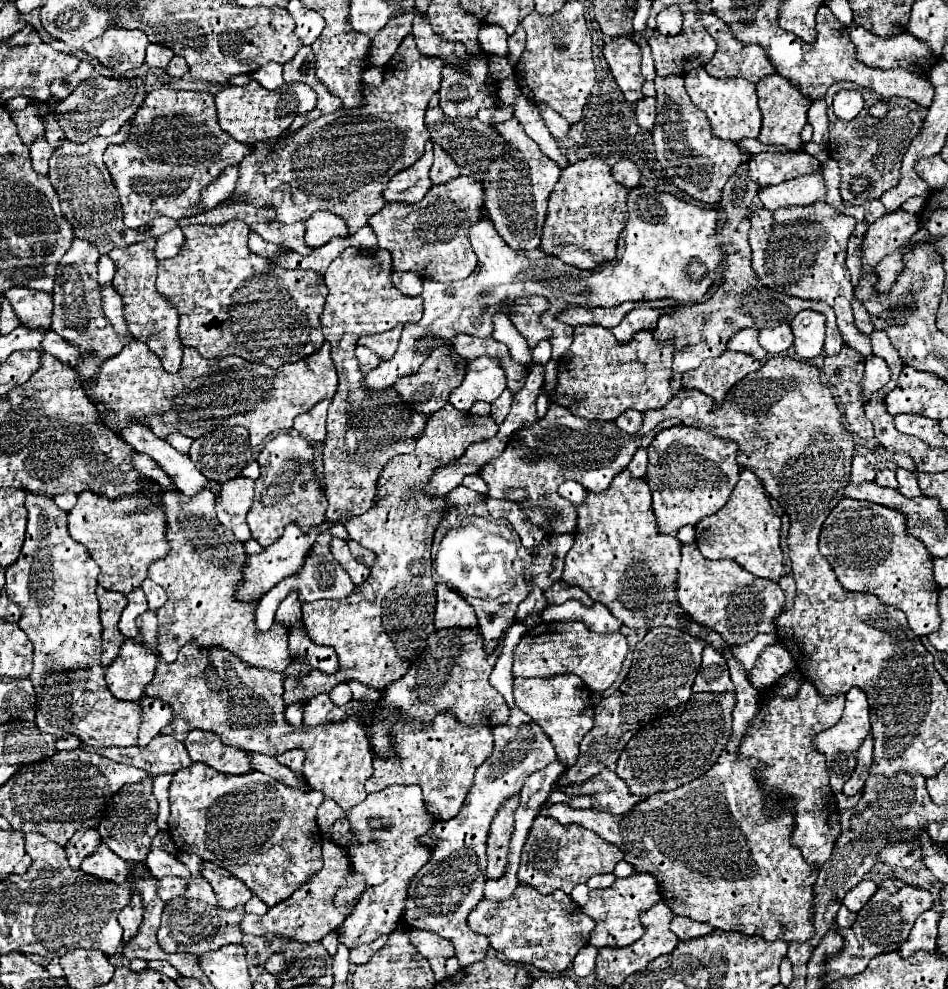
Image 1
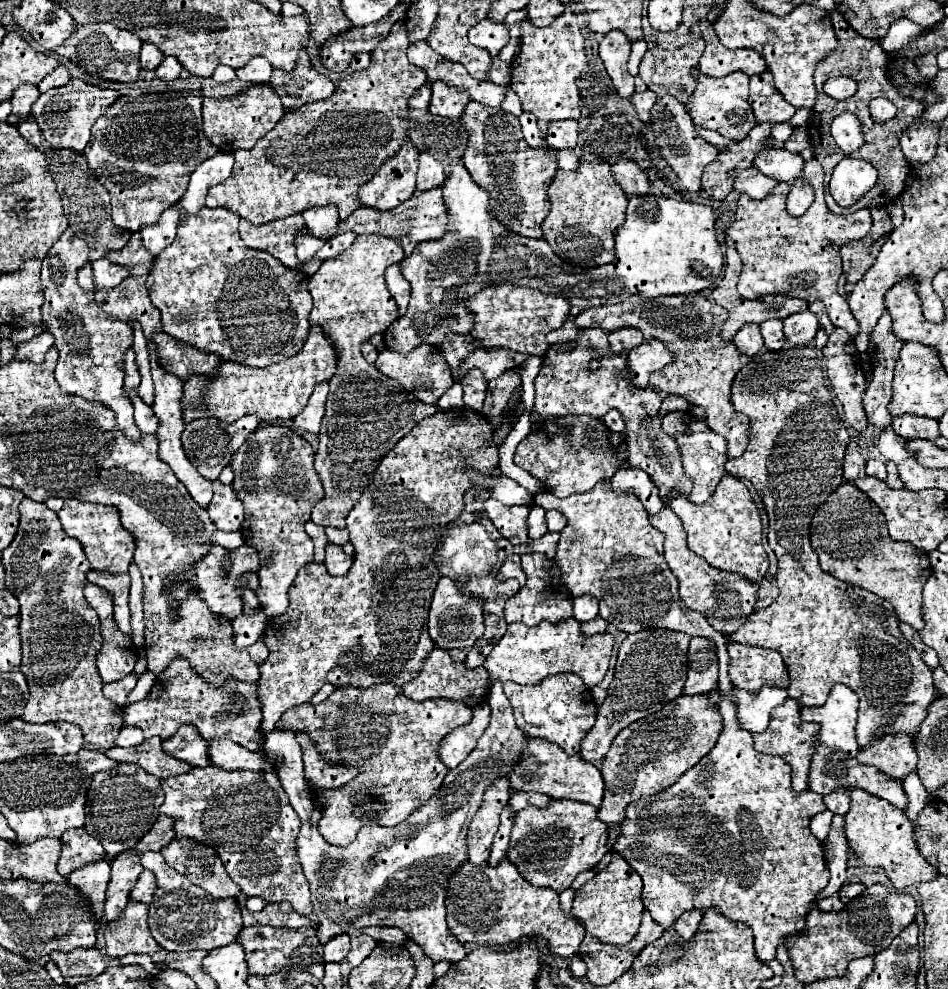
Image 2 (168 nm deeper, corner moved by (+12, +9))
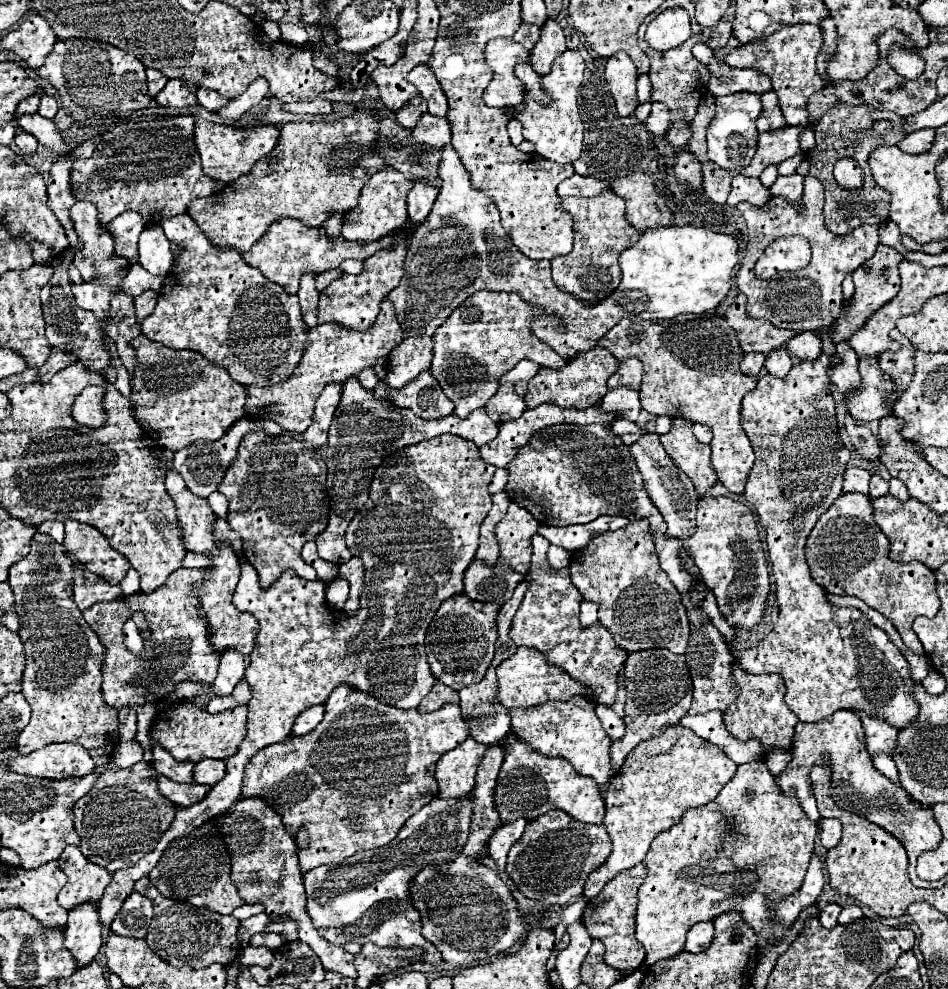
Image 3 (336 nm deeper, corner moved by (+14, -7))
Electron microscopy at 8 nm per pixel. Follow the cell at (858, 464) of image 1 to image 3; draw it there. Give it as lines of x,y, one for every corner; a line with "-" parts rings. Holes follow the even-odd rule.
848,468
844,474
844,492
860,492
868,494
870,472
864,468

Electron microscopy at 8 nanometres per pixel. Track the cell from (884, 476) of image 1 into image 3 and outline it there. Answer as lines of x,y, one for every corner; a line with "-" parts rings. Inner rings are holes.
874,474
872,480
870,480
870,498
878,498
878,496
884,496
884,494
888,494
888,482

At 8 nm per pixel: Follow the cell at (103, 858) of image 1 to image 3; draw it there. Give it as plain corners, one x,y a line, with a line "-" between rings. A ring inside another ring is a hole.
82,904
68,912
64,946
68,946
72,958
78,960
78,968
88,966
96,958
102,946
102,932
96,904

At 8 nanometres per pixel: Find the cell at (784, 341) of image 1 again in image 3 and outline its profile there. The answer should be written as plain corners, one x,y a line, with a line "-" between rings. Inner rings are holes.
778,348
776,352
772,352
772,354
766,358
766,370
768,370
772,376
776,376
776,378
784,378
784,376
790,372
792,366
794,366
794,364
792,364
792,358
790,358
790,354
788,354
786,348

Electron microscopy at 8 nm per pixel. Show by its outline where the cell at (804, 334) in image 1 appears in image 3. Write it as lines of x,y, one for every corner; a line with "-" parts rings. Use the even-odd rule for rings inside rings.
800,332
786,344
786,348
800,360
816,360
822,354
822,340
814,332

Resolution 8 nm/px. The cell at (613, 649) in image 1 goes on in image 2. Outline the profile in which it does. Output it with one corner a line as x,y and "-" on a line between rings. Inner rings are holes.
568,618
558,624
544,620
532,628
524,624
510,624
502,640
494,644
490,656
486,658
484,668
490,672
490,684
494,680
502,682
512,680
516,684
538,684
550,674
572,672
580,676
588,688
594,688
608,670
612,646
614,636
610,632
584,636
580,630
580,622
576,618

